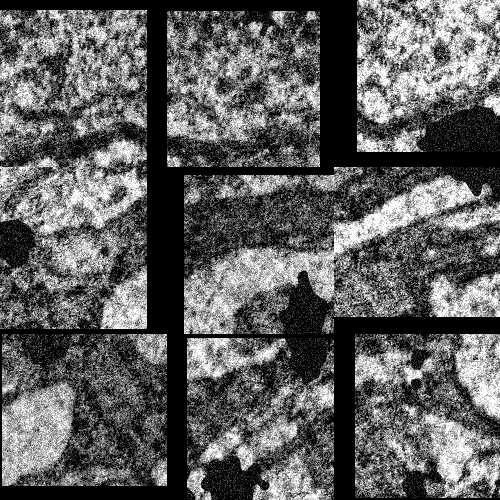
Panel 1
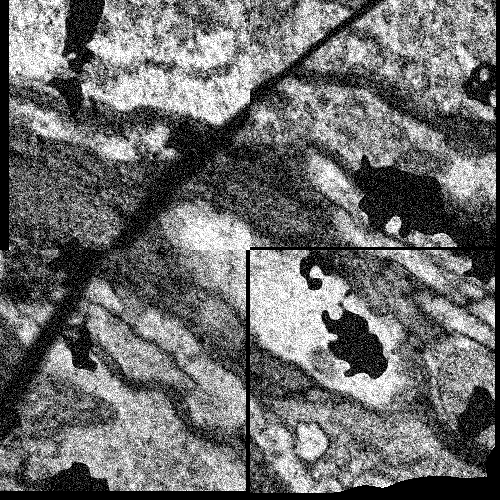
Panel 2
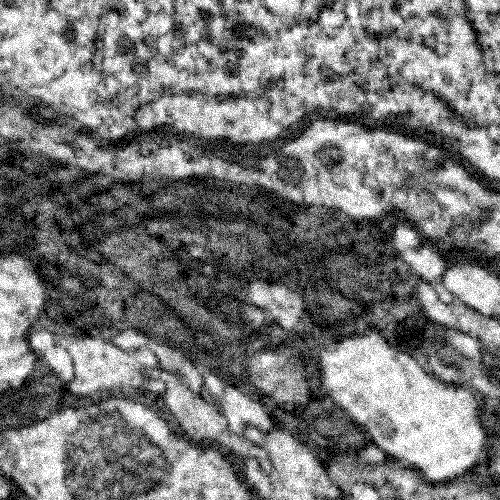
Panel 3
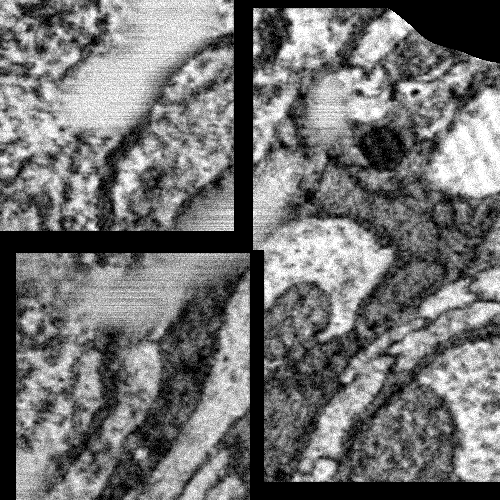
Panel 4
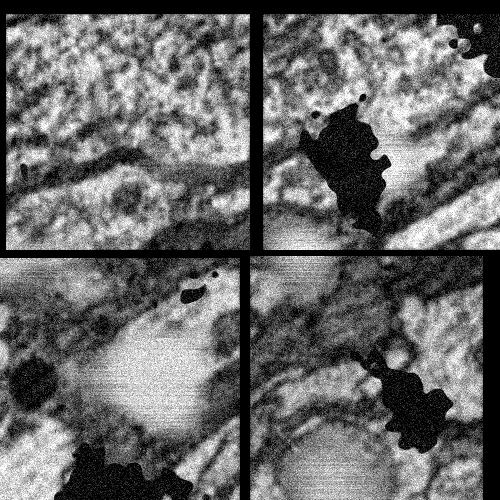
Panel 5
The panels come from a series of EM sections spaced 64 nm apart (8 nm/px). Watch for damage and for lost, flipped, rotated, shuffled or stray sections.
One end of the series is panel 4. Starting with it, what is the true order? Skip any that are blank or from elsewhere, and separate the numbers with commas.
4, 1, 5, 3, 2

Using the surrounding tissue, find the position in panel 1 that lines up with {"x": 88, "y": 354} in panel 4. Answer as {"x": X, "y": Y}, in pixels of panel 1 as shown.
{"x": 303, "y": 125}

